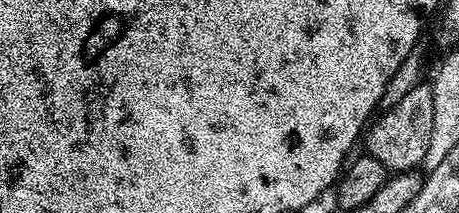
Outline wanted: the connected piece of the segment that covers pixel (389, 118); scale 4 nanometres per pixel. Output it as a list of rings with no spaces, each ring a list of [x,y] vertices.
[[[420,85],[416,89],[412,89],[412,93],[406,94],[404,101],[400,101],[392,109],[381,112],[369,124],[364,135],[364,143],[366,139],[365,154],[380,161],[380,165],[384,165],[387,172],[397,173],[421,168],[424,153],[428,153],[428,144],[432,142],[433,92],[433,86]]]

